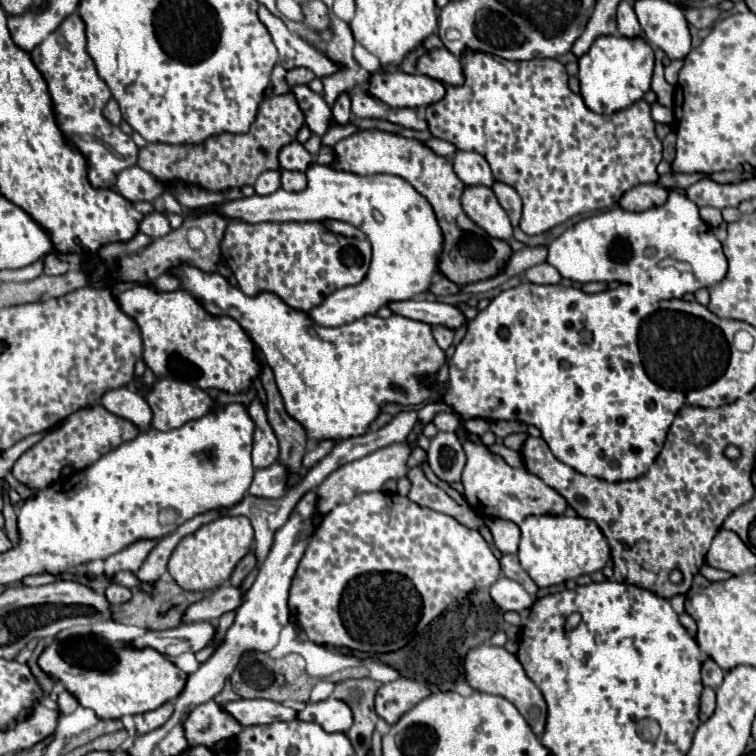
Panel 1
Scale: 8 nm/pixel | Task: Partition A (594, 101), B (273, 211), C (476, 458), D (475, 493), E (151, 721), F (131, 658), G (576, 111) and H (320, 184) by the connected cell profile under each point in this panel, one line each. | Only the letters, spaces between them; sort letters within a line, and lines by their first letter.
A
B H
C D
E
F
G

